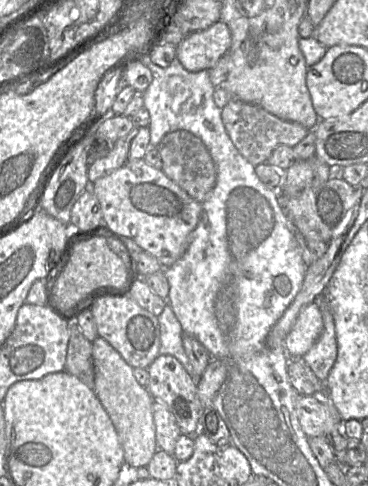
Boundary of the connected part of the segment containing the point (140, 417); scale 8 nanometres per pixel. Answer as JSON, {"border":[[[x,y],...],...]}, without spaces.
{"border":[[[98,336],[92,345],[95,369],[94,390],[118,433],[124,450],[125,463],[132,468],[145,467],[159,449],[153,416],[154,398],[147,387],[137,381],[134,368],[107,340]]]}

